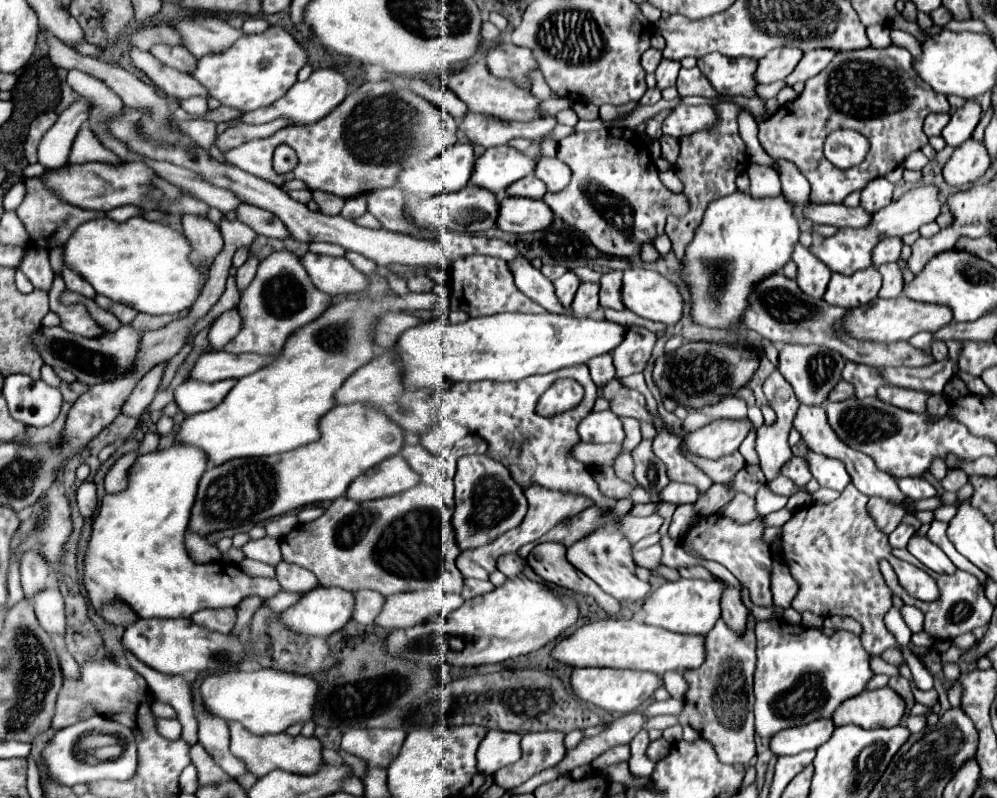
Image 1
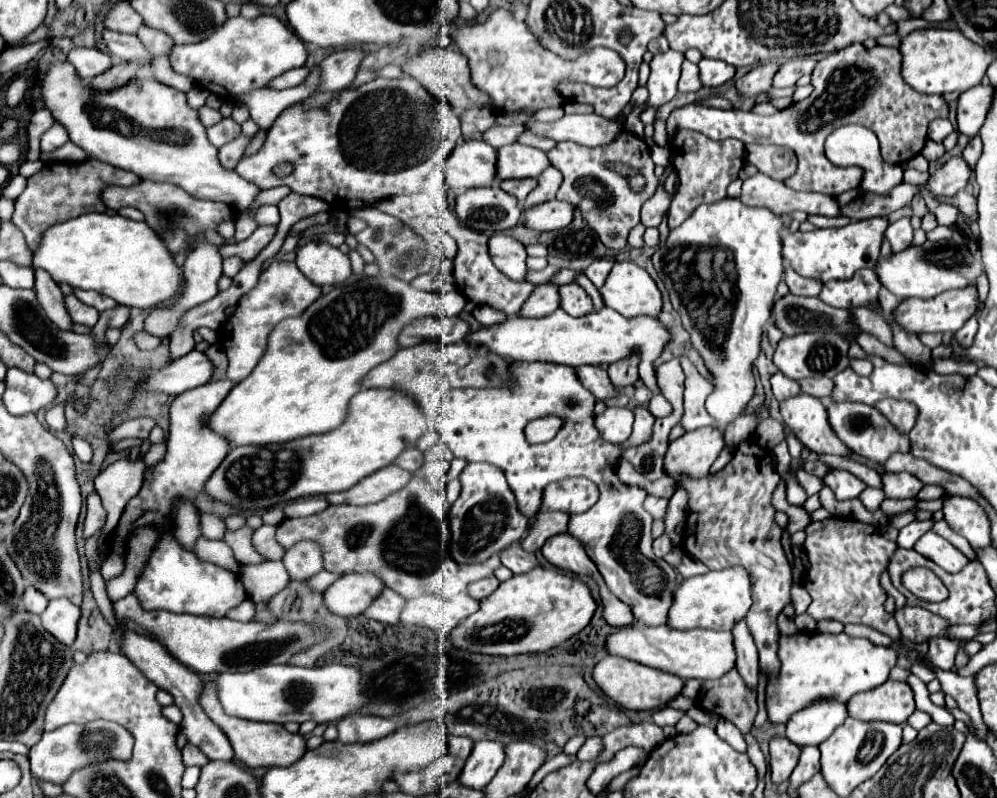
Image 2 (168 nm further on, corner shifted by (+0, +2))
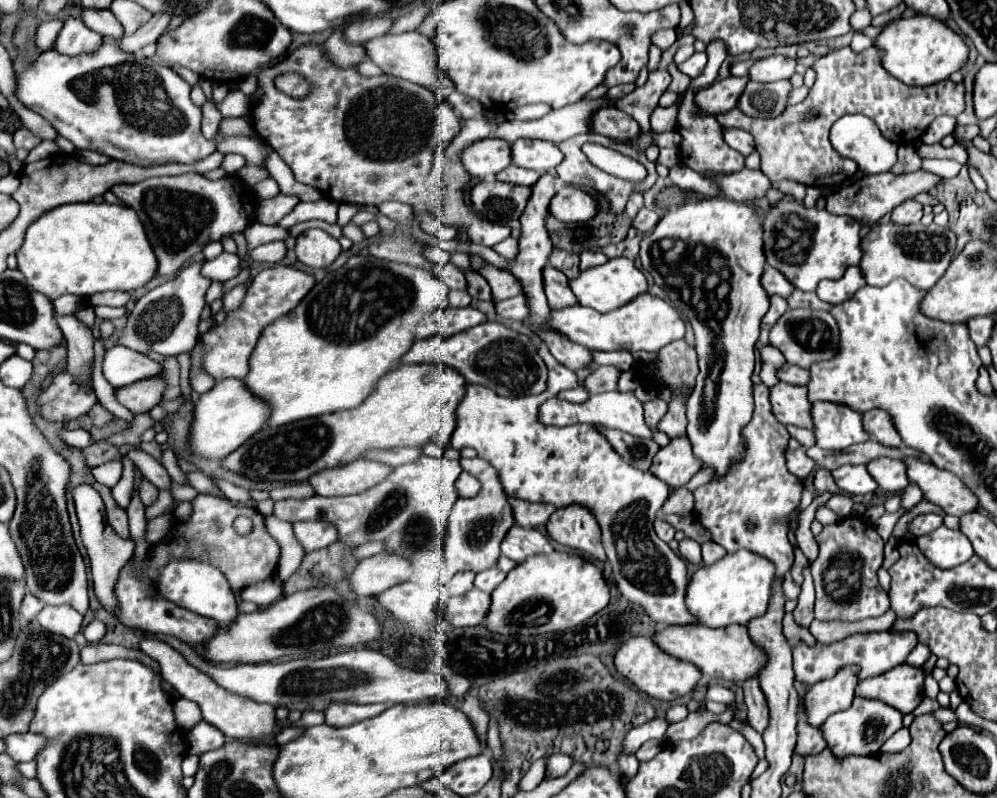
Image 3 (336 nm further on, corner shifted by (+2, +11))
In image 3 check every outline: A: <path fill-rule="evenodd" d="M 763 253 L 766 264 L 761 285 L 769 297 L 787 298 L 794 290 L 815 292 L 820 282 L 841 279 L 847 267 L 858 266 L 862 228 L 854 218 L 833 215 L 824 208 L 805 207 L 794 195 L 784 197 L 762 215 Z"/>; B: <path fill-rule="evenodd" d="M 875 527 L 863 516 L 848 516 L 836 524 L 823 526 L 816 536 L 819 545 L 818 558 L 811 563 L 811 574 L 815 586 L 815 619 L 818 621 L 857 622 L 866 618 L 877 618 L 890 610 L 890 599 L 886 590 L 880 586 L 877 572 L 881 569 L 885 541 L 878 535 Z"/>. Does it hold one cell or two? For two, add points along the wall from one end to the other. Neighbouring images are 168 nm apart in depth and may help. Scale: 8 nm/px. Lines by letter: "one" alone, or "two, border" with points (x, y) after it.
A: two, border (766, 264), (773, 266), (795, 289)
B: one

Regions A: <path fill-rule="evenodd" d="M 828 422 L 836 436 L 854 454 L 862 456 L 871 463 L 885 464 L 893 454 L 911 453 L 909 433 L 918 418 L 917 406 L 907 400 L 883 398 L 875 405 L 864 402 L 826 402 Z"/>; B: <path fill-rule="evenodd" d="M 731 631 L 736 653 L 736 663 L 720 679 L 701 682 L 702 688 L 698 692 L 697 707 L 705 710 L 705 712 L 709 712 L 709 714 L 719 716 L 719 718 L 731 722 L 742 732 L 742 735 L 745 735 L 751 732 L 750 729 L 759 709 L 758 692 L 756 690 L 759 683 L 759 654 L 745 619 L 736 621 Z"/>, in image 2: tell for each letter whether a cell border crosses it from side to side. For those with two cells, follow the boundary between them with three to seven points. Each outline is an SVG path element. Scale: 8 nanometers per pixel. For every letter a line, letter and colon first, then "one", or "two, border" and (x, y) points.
A: two, border (875, 405), (896, 428), (908, 433)
B: two, border (735, 665), (743, 680), (755, 689)

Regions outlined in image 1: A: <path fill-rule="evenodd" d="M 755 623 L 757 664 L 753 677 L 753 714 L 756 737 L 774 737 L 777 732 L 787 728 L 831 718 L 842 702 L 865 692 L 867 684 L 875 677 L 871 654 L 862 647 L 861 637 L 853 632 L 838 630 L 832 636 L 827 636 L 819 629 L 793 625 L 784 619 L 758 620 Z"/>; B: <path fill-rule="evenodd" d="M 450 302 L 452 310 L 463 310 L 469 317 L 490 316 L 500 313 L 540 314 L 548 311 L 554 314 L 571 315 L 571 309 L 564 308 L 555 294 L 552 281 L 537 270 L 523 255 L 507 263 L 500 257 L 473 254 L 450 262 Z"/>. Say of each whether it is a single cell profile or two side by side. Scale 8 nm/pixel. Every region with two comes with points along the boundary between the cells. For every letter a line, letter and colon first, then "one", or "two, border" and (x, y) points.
A: one
B: two, border (507, 263), (507, 268), (511, 273), (515, 286), (545, 310)

